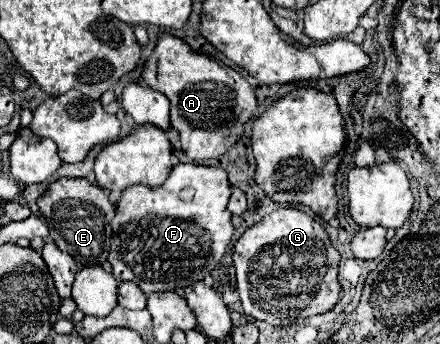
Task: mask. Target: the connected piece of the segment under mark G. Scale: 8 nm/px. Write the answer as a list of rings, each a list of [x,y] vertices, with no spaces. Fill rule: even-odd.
[[[280,208],[268,214],[260,224],[248,228],[238,238],[232,258],[234,258],[238,292],[244,314],[254,320],[262,320],[274,326],[290,326],[308,316],[316,316],[332,310],[340,300],[340,292],[342,292],[342,286],[338,282],[340,252],[332,246],[322,224],[296,208]]]

